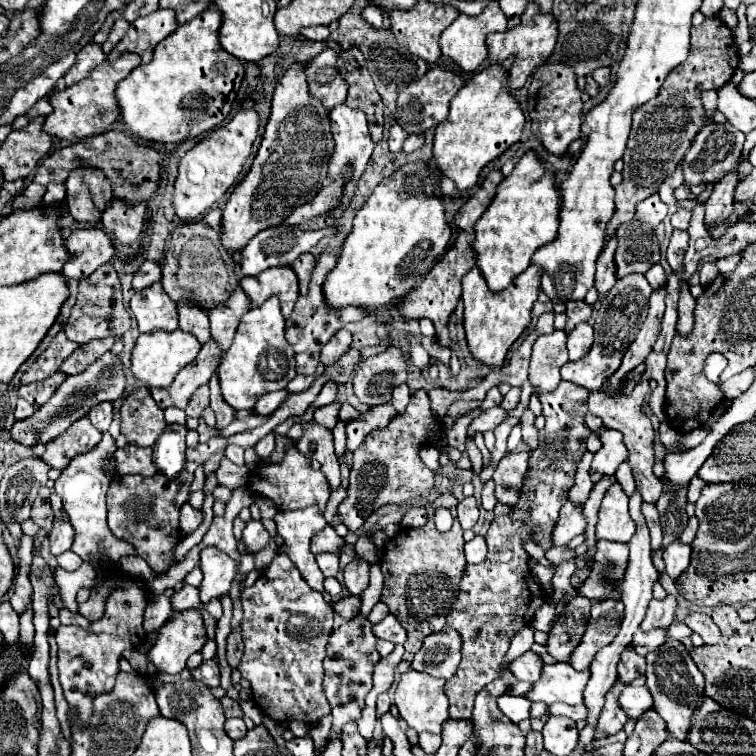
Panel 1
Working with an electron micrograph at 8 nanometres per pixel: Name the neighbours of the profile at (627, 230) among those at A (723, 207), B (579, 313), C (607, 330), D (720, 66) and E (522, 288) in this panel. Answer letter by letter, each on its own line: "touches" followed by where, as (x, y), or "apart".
A: apart
B: apart
C: touches (630, 273)
D: touches (623, 223)
E: apart

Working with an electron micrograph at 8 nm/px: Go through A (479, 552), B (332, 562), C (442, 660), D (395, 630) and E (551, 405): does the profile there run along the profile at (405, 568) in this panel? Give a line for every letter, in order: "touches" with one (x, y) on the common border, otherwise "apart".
A: touches (464, 554)
B: apart
C: touches (425, 636)
D: touches (400, 624)
E: touches (457, 596)

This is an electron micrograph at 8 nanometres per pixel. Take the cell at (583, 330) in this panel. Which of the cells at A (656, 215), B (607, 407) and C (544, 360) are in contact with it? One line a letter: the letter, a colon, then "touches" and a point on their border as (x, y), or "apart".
A: apart
B: apart
C: touches (566, 347)

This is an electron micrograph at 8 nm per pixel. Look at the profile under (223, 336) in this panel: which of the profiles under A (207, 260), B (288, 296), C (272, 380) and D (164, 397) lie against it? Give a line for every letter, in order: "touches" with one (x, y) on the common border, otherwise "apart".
A: touches (225, 302)
B: touches (246, 295)
C: touches (235, 330)
D: touches (218, 346)

